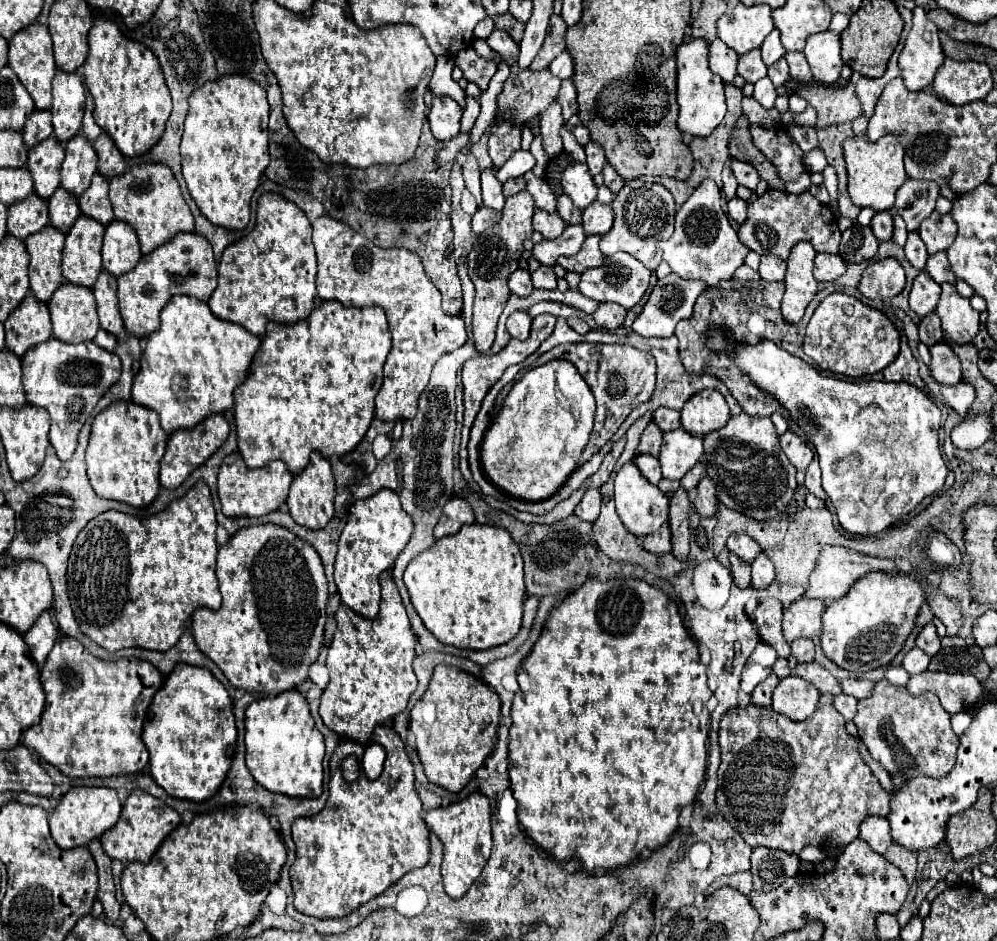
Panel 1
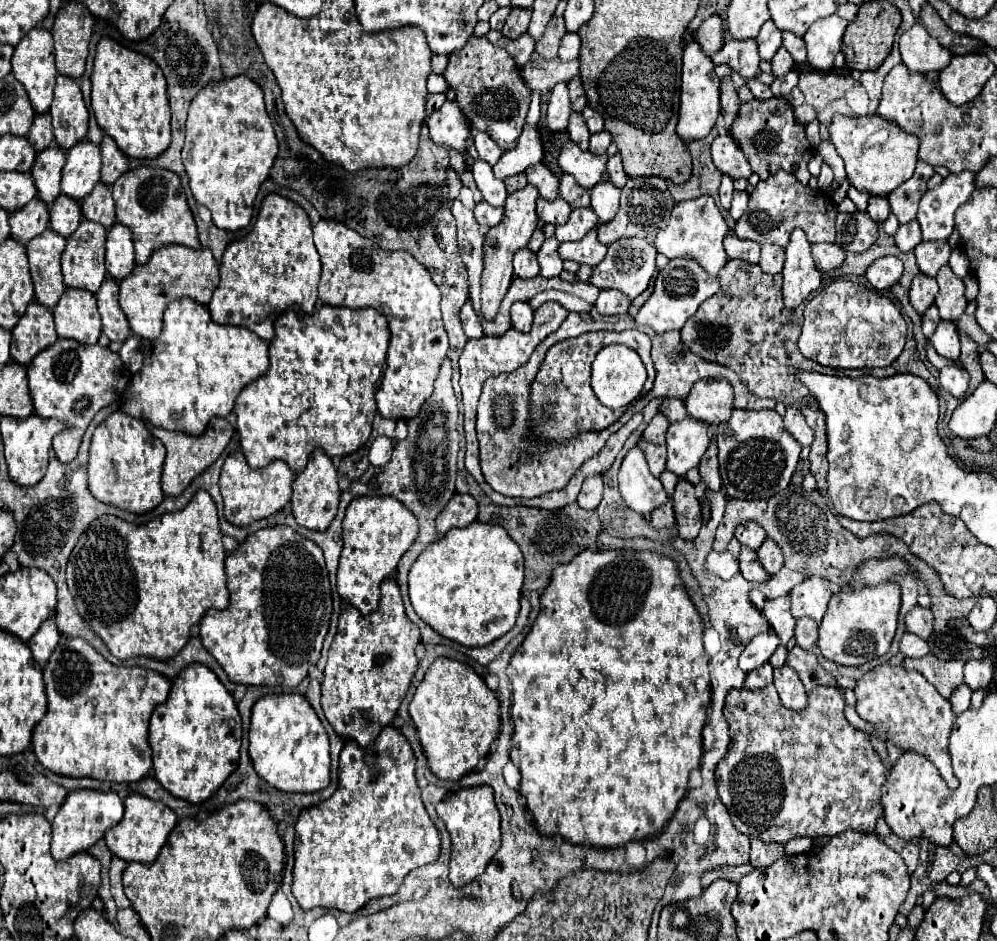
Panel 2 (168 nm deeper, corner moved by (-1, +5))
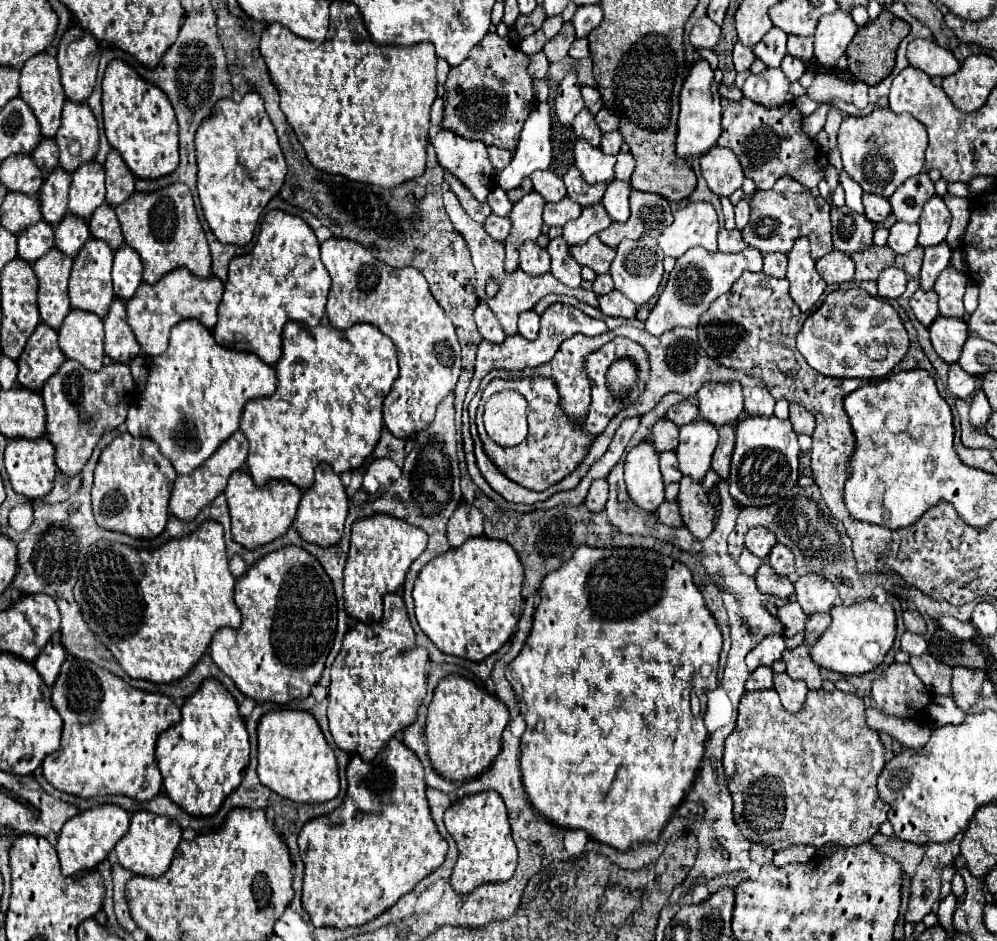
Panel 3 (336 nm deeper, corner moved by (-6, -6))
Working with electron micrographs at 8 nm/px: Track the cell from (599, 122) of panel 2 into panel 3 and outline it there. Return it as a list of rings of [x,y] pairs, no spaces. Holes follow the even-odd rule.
[[[601,108],[599,114],[595,116],[595,120],[597,120],[601,132],[611,132],[611,130],[619,128],[619,118],[613,112],[609,112],[607,108]]]

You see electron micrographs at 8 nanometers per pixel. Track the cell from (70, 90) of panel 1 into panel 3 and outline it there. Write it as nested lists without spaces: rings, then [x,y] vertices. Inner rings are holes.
[[[65,102],[61,128],[55,136],[59,146],[59,162],[67,172],[75,172],[81,164],[91,162],[99,150],[99,128],[91,108],[81,102]]]

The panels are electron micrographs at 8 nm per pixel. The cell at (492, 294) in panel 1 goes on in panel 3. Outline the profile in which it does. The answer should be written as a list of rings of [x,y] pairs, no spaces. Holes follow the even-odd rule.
[[[539,192],[525,194],[511,210],[509,218],[513,222],[511,234],[505,240],[505,270],[513,272],[519,266],[519,250],[525,240],[537,240],[543,226],[543,206],[545,200]]]

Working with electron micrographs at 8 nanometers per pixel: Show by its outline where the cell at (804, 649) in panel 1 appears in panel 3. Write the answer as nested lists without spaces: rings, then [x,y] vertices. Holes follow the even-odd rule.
[[[821,612],[811,614],[809,620],[807,620],[807,626],[805,626],[805,644],[813,646],[817,642],[817,638],[821,636],[821,632],[825,632],[829,622],[831,622],[829,612],[825,612],[825,614],[821,614]]]

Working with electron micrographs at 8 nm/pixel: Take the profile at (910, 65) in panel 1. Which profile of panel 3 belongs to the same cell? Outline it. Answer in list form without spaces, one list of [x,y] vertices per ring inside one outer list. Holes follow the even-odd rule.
[[[913,40],[907,48],[907,60],[913,68],[923,70],[929,76],[949,76],[959,70],[955,56],[947,56],[947,50],[933,44],[933,40]]]

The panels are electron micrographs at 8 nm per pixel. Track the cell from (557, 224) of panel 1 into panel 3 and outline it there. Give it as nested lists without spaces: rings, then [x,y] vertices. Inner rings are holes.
[[[565,196],[555,204],[545,204],[543,222],[547,226],[565,226],[569,220],[575,220],[579,214],[581,214],[581,206]]]

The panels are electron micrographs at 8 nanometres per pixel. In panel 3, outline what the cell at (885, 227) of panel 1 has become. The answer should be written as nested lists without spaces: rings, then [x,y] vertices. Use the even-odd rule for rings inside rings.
[[[863,194],[863,206],[865,206],[865,216],[873,224],[881,224],[891,212],[889,200],[883,196],[877,196],[877,194]]]

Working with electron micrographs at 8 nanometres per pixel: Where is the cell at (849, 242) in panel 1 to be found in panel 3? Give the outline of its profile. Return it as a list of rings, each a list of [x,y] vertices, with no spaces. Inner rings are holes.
[[[847,206],[831,208],[831,226],[833,244],[845,254],[861,252],[861,248],[869,248],[873,244],[873,224],[863,214],[857,214]]]

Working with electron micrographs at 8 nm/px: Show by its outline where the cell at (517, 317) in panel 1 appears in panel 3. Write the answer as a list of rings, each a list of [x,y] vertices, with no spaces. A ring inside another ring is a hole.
[[[527,310],[519,316],[519,334],[527,340],[537,338],[539,332],[539,314],[535,310]]]

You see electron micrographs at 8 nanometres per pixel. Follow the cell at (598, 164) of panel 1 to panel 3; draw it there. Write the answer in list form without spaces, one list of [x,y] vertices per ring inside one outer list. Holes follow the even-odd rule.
[[[617,130],[607,132],[607,134],[603,134],[603,138],[601,138],[601,148],[603,148],[605,154],[617,154],[619,148],[621,148],[621,144],[623,144],[623,136],[621,136],[621,132],[617,132]]]

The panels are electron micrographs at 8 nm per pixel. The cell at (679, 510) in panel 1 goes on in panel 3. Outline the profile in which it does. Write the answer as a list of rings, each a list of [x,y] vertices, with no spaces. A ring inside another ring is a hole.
[[[683,476],[679,484],[681,484],[681,490],[679,490],[677,502],[681,506],[685,526],[691,530],[695,538],[705,540],[715,526],[715,510],[709,504],[707,492],[703,490],[701,482],[691,480],[689,476]]]

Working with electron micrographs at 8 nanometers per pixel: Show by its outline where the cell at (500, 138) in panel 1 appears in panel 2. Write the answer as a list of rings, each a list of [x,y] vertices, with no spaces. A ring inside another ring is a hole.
[[[472,35],[464,49],[450,55],[450,63],[444,71],[444,77],[448,85],[456,89],[456,99],[460,103],[462,113],[466,113],[466,119],[476,129],[484,129],[500,145],[502,151],[514,149],[524,127],[530,93],[520,81],[518,67],[506,55],[506,51],[492,45],[486,37]]]

